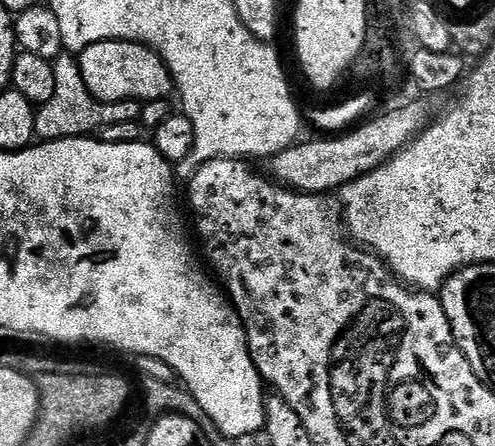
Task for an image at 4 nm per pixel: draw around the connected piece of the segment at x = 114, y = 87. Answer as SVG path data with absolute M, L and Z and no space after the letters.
M132 40L97 42L78 53L77 67L81 78L85 78L85 86L89 86L98 100L150 102L170 97L173 92L171 72L165 61L146 44L138 44Z

